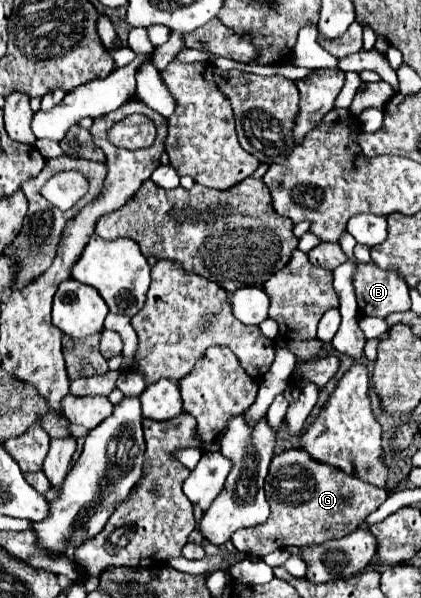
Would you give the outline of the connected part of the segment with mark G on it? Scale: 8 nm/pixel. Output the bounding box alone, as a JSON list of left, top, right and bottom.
[230,450,388,558]

